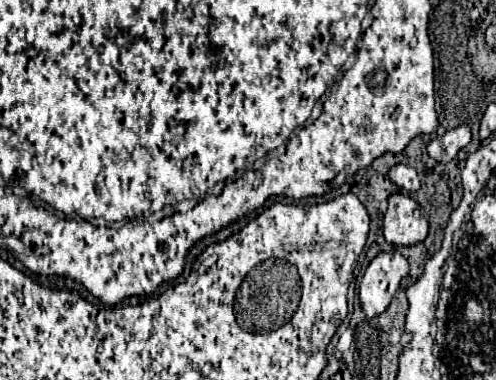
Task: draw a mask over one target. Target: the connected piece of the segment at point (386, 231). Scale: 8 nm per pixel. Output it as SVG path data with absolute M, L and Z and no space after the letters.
M393 193L383 215L383 237L391 245L421 243L427 237L427 215L423 207L403 193Z

